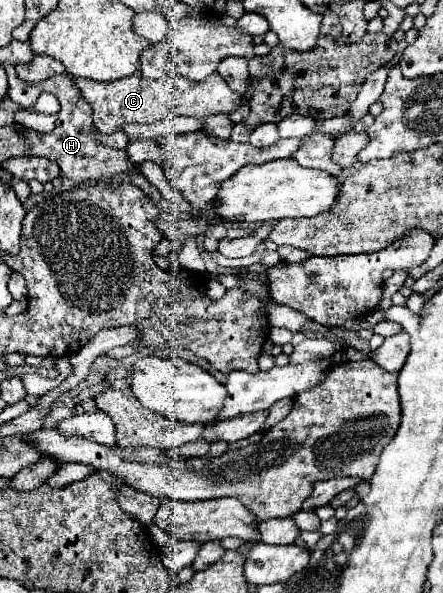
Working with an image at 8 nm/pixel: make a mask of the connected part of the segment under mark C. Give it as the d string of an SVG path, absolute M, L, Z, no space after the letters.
M211 73L203 81L191 81L183 75L163 79L145 79L143 75L131 75L111 83L85 81L83 77L79 77L75 79L75 85L79 87L83 99L93 107L93 123L101 133L113 133L123 123L155 123L173 115L205 117L211 113L231 113L243 105L243 97L237 97L219 73Z

